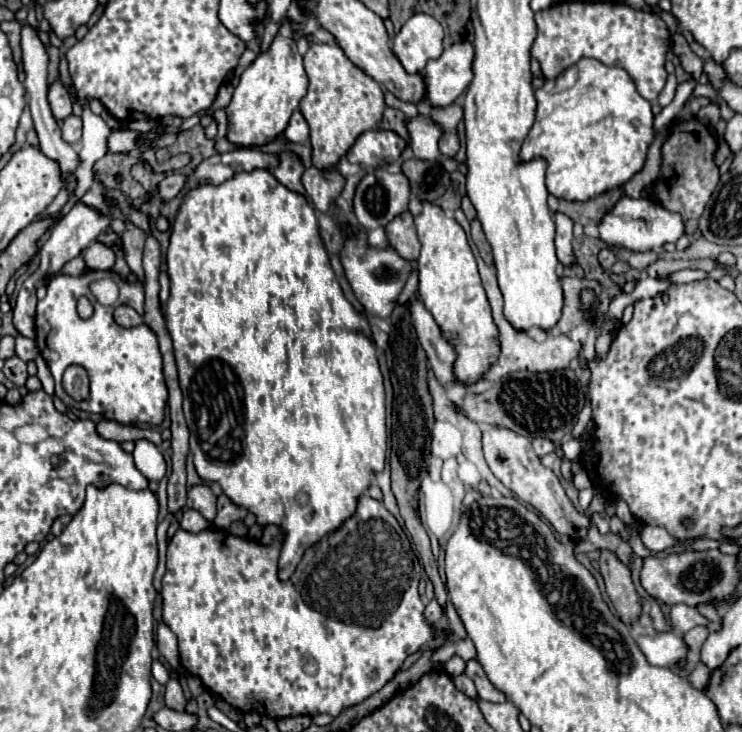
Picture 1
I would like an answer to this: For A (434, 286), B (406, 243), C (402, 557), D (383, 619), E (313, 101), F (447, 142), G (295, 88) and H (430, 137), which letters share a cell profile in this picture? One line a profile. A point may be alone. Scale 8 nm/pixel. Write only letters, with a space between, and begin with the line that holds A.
A
B
C D
E
F
G
H

